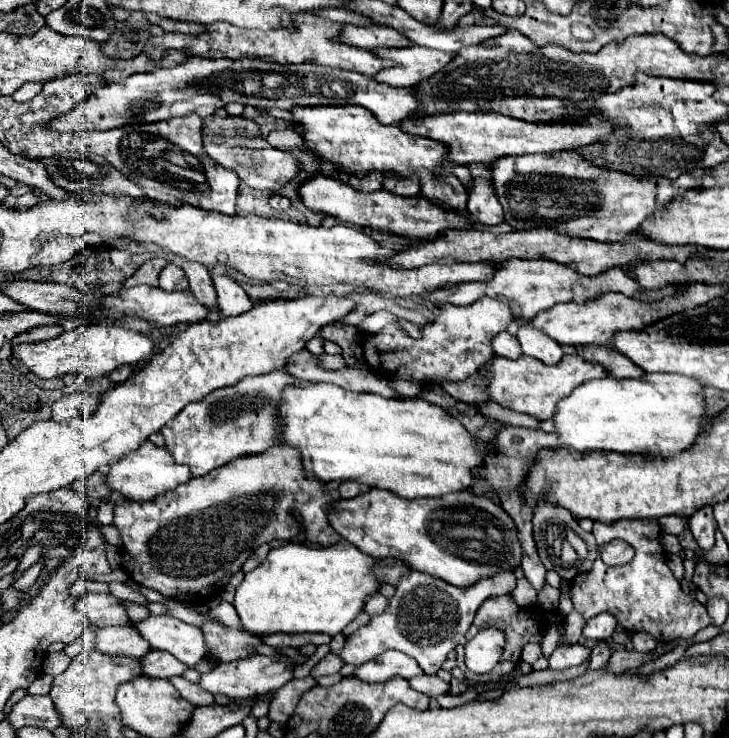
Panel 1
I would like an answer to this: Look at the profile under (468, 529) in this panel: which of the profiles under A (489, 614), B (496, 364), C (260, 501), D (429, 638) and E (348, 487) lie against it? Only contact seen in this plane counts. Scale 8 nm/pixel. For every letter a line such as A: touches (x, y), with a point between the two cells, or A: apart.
A: apart
B: apart
C: touches (329, 521)
D: touches (457, 585)
E: touches (355, 496)

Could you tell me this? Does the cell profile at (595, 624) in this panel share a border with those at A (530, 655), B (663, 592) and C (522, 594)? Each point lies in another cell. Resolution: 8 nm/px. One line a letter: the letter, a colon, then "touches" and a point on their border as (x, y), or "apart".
A: apart
B: touches (607, 612)
C: apart

